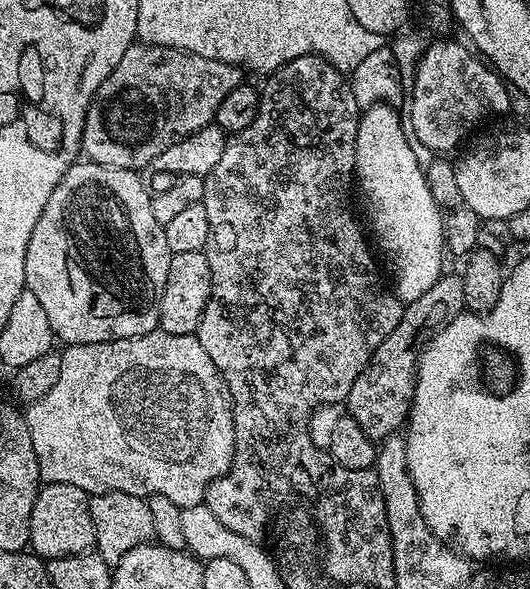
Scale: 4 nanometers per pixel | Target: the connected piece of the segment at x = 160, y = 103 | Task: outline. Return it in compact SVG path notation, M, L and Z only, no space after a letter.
M136 41L91 98L82 154L97 165L130 171L150 168L157 153L165 153L178 139L208 126L217 105L244 79L244 68L234 63Z

